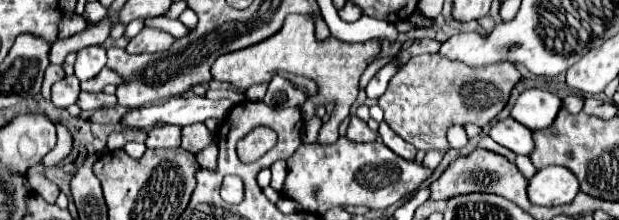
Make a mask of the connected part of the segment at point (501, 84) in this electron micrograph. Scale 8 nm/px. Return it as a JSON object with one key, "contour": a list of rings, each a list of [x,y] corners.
{"contour":[[[438,53],[412,57],[389,81],[387,91],[379,97],[389,127],[419,151],[449,151],[447,129],[455,123],[489,125],[507,105],[511,89],[519,83],[521,73],[511,63],[489,67],[467,67]]]}

